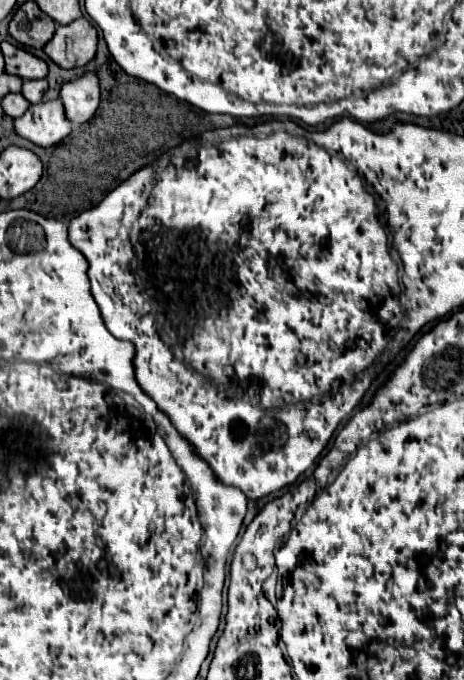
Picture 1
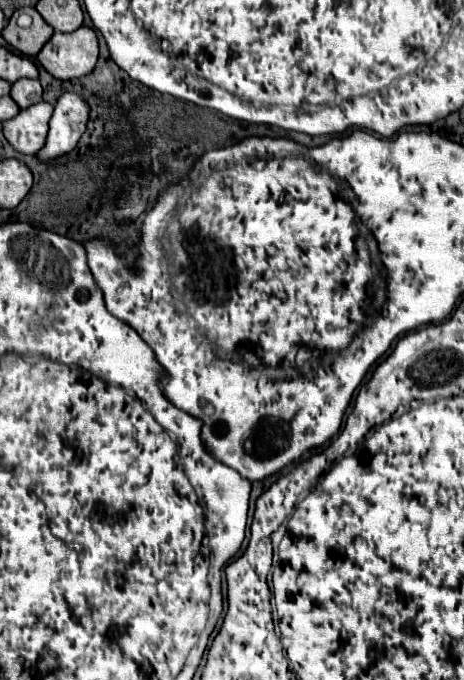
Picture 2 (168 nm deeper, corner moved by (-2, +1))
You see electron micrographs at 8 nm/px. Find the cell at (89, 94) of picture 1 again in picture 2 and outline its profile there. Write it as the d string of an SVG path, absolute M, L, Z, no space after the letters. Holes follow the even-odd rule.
M72 92L62 94L54 106L46 144L42 150L36 152L38 160L48 162L72 152L86 130L86 122L88 122L88 106L84 104L84 100Z

